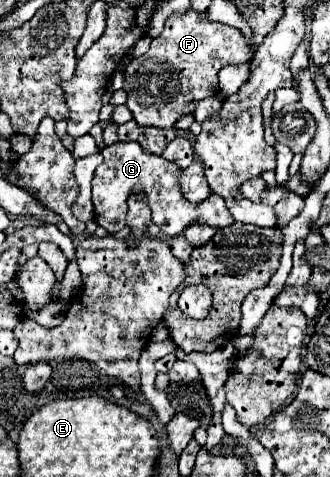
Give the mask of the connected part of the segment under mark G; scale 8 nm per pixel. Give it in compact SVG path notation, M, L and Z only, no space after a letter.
M116 141L102 149L104 161L94 171L92 179L92 201L98 225L116 233L126 226L126 199L134 191L148 193L148 205L152 209L152 221L162 229L166 237L176 237L184 233L188 225L208 225L208 227L228 227L234 223L232 215L224 205L220 195L210 195L202 203L192 203L184 197L180 189L182 169L176 167L174 161L168 161L160 155L152 155L144 151L138 143L132 141Z

